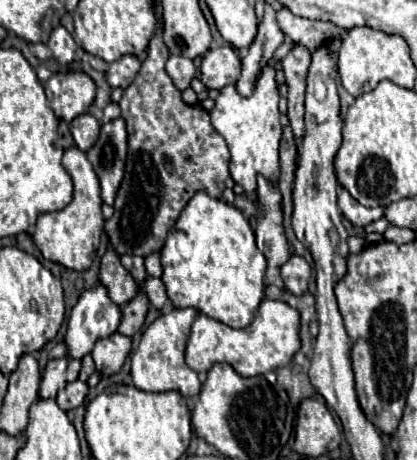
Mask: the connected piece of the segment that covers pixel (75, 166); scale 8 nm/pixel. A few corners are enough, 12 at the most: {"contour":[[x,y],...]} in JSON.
{"contour":[[85,152],[63,166],[73,202],[41,214],[33,240],[45,260],[83,272],[103,234],[99,180]]}

